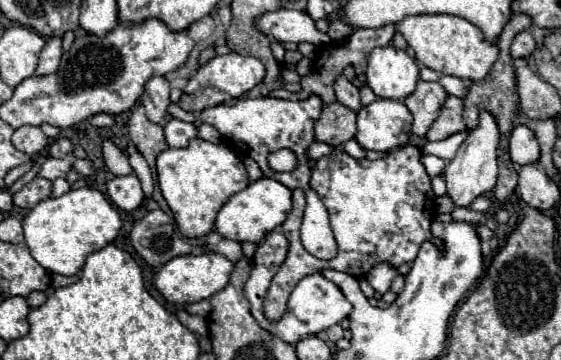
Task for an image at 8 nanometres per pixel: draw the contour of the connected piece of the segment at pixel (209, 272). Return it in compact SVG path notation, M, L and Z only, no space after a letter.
M202 253L202 255L180 255L176 259L170 259L156 275L156 289L164 295L166 301L176 303L176 305L186 305L186 303L196 303L202 299L212 297L214 293L222 291L228 281L230 275L234 271L234 265L218 253Z

